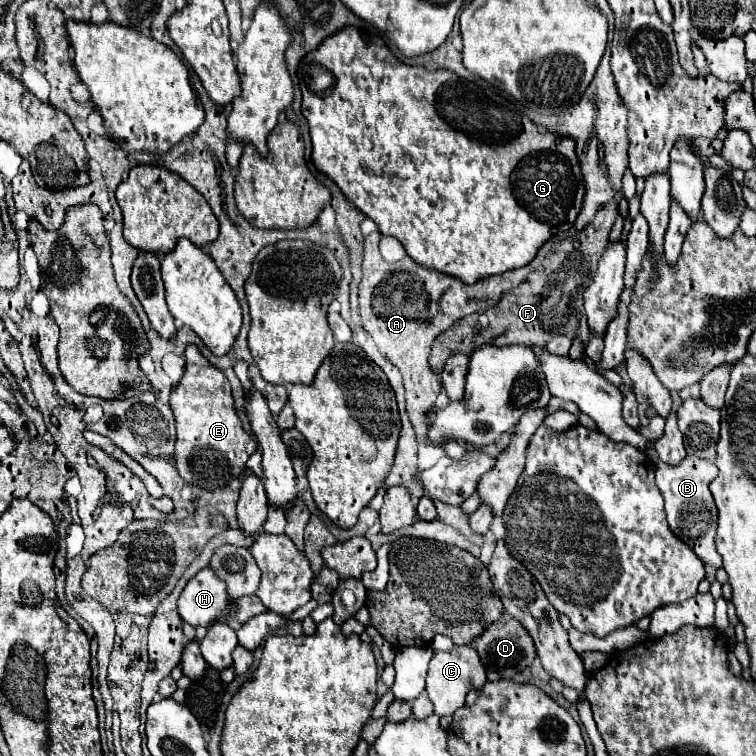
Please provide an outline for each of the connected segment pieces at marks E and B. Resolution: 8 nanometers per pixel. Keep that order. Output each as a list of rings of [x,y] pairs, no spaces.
[[[188,345],[184,355],[186,355],[186,371],[184,371],[178,387],[170,393],[170,407],[176,417],[176,447],[174,447],[176,469],[186,483],[198,485],[200,489],[206,489],[206,491],[222,489],[232,479],[242,475],[248,457],[256,451],[256,441],[242,429],[242,423],[234,409],[228,379],[212,363],[208,363],[202,357],[202,353],[196,345]]]
[[[686,457],[680,465],[666,465],[664,461],[656,463],[656,485],[662,491],[662,497],[666,501],[666,515],[668,525],[672,533],[684,541],[702,563],[712,567],[722,567],[722,559],[714,549],[714,535],[716,535],[716,505],[712,499],[712,493],[708,489],[708,483],[718,475],[718,467],[706,459],[698,457]]]

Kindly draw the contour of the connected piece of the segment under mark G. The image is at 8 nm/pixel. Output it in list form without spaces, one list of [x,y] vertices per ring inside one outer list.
[[[358,27],[340,29],[338,33],[334,33],[334,37],[326,37],[326,41],[318,45],[318,49],[302,57],[298,65],[298,81],[302,91],[302,115],[306,117],[310,127],[312,161],[316,169],[324,173],[328,179],[332,179],[340,187],[344,197],[378,225],[382,235],[396,237],[404,245],[406,253],[418,265],[432,267],[446,275],[454,275],[460,281],[472,285],[482,277],[498,275],[530,263],[544,241],[548,241],[556,233],[568,231],[576,221],[576,215],[582,207],[584,181],[574,153],[574,141],[562,139],[560,135],[550,131],[540,133],[536,125],[522,113],[522,107],[506,91],[496,89],[484,81],[472,83],[460,79],[456,73],[444,69],[426,71],[424,67],[404,65],[392,55],[392,51],[388,49],[382,37],[372,35]]]

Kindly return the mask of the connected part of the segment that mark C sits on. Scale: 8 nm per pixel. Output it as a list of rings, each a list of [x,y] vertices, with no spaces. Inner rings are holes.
[[[454,647],[452,651],[437,651],[429,663],[426,691],[438,715],[454,715],[464,705],[464,697],[470,689],[480,689],[486,683],[486,671],[478,653],[472,647]]]

